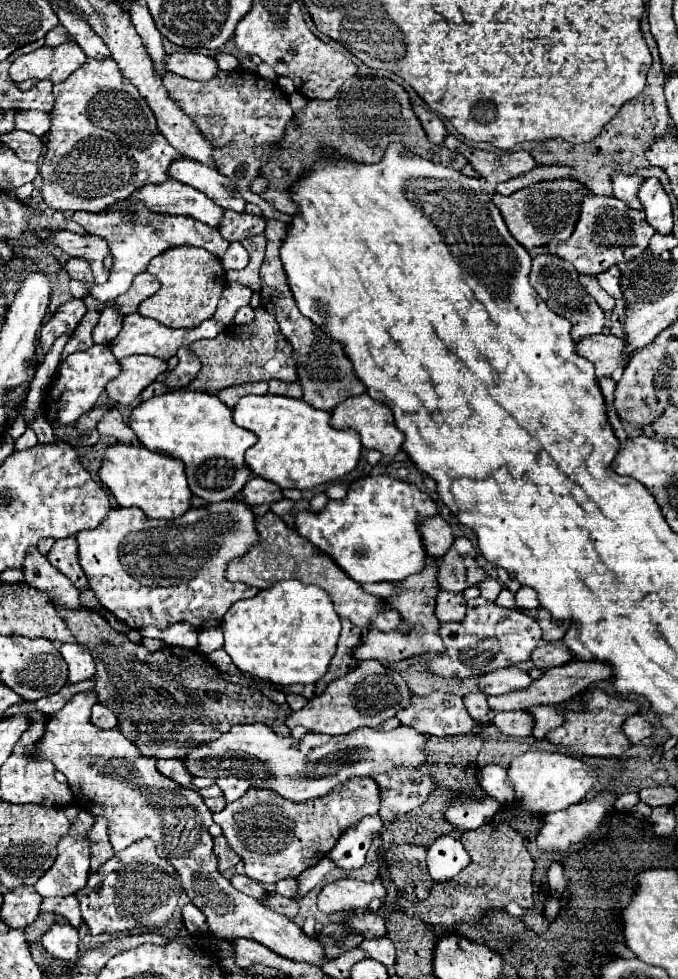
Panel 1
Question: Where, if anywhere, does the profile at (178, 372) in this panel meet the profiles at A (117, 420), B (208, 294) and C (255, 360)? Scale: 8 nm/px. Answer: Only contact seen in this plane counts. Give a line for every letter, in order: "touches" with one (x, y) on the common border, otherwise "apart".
A: apart
B: apart
C: touches (200, 363)

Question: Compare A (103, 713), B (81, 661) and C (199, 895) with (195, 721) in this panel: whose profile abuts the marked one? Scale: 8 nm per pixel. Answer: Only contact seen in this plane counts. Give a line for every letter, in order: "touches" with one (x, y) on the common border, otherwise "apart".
A: touches (110, 709)
B: touches (94, 663)
C: touches (135, 744)

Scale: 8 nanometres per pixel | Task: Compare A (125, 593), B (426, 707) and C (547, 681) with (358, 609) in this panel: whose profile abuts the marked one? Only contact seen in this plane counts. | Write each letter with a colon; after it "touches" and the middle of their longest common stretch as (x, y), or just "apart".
A: touches (240, 557)
B: apart
C: apart

